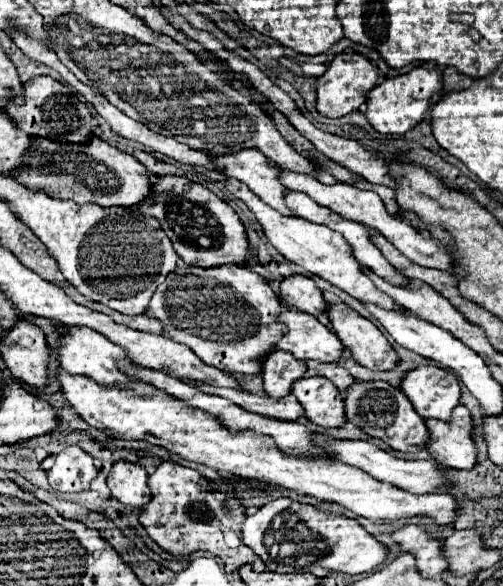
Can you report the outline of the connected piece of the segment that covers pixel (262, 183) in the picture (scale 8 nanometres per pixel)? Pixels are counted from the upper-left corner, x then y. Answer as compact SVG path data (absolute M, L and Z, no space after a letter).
M245 148L235 154L211 156L213 164L223 168L227 176L233 176L247 184L267 206L275 208L281 214L289 214L289 208L283 202L285 186L277 178L275 164L255 148Z

